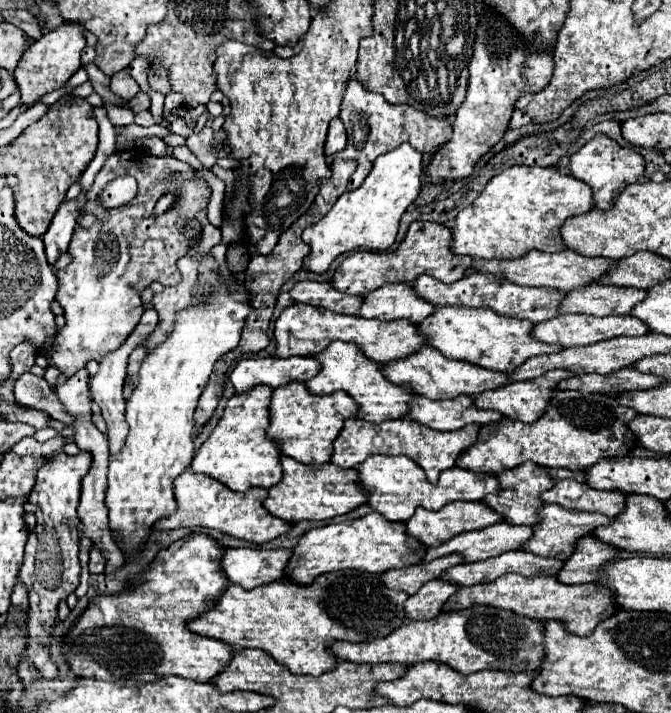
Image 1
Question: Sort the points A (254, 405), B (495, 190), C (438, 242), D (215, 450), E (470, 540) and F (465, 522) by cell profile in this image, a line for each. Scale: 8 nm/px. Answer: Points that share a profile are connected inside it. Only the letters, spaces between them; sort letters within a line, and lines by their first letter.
A D
B
C
E
F

